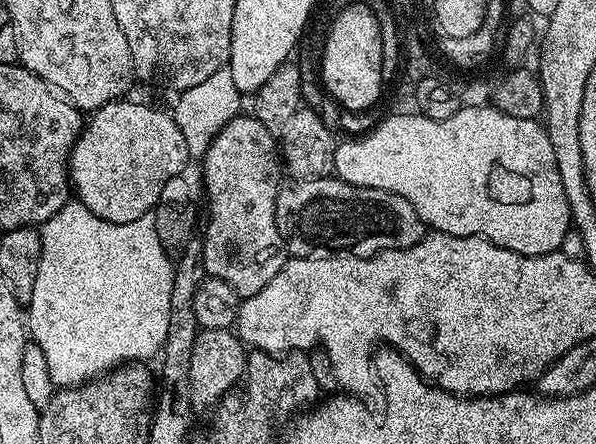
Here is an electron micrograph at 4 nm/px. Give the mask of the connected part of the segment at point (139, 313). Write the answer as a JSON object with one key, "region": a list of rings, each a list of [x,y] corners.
{"region":[[[72,202],[67,205],[66,214],[50,217],[46,223],[39,225],[38,231],[42,242],[42,254],[38,262],[38,278],[34,278],[34,294],[26,301],[26,328],[30,333],[31,343],[39,346],[42,355],[46,357],[46,367],[50,370],[53,385],[57,389],[77,388],[78,385],[95,380],[113,368],[119,368],[121,364],[148,362],[151,356],[159,357],[166,342],[166,330],[170,330],[170,294],[174,286],[174,260],[162,246],[162,242],[158,242],[155,215],[149,214],[125,224],[111,224],[86,210],[84,204]]]}

